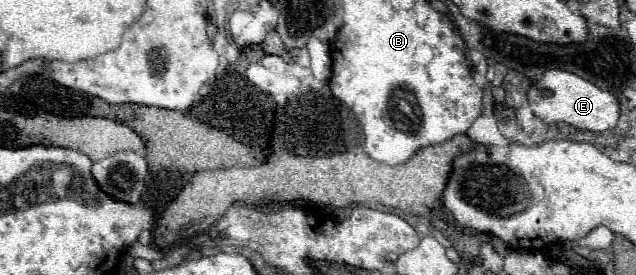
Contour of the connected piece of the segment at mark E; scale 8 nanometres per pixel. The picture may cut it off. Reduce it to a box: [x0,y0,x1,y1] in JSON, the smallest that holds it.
[527,69,619,133]

